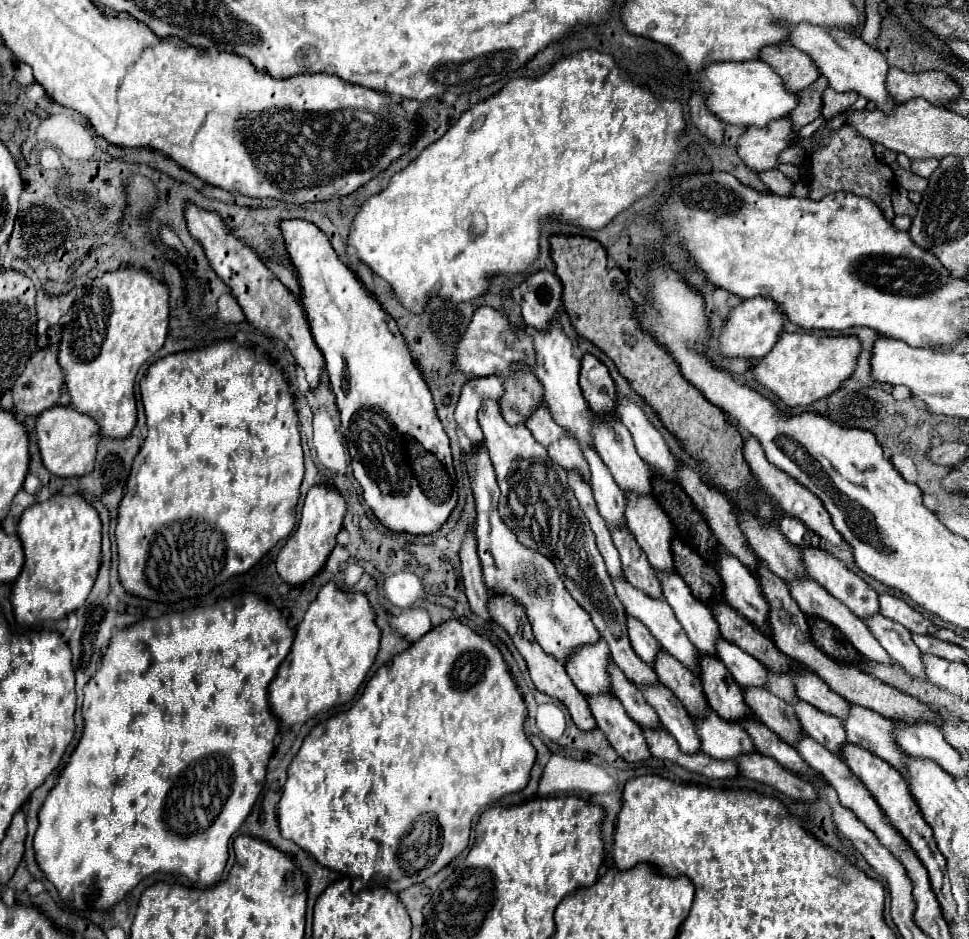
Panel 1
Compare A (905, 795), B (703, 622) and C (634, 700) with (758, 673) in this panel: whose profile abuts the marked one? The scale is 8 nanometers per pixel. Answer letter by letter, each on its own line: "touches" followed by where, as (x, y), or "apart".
A: apart
B: touches (716, 647)
C: apart

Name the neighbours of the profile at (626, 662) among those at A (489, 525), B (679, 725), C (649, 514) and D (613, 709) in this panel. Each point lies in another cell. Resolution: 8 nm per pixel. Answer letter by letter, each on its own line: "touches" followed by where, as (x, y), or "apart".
A: touches (537, 548)
B: touches (649, 686)
C: apart
D: apart

